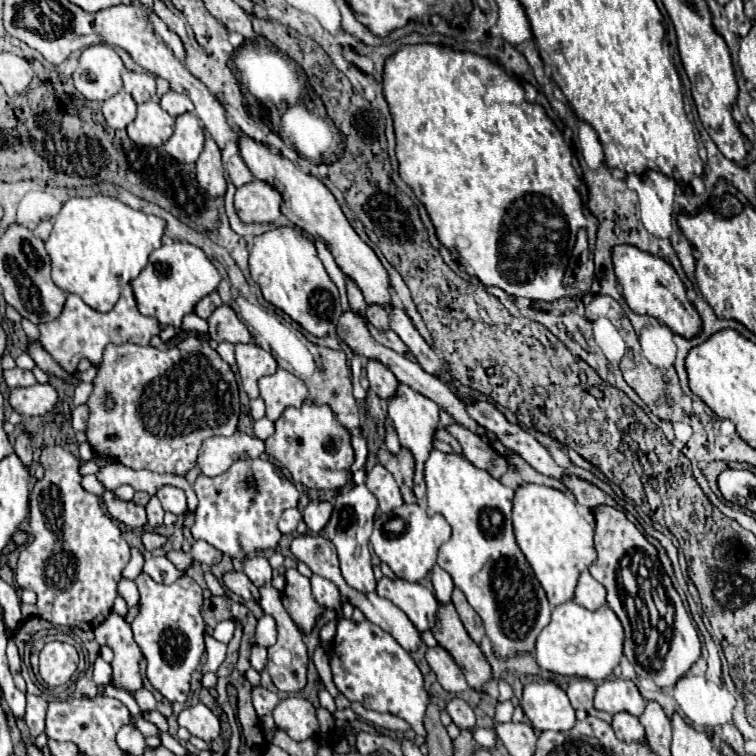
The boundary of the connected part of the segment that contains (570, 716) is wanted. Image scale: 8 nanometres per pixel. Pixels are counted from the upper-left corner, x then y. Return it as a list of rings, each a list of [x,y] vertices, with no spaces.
[[[532,682],[524,686],[522,710],[536,732],[568,732],[576,724],[574,708],[562,688],[554,682]]]

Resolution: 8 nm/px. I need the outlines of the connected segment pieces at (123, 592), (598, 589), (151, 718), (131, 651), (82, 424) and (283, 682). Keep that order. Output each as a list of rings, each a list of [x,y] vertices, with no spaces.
[[[120,580],[118,584],[118,594],[126,600],[128,608],[134,608],[138,604],[138,590],[136,590],[136,584],[132,580]]]
[[[582,572],[580,580],[578,580],[578,588],[576,588],[576,594],[574,594],[574,602],[588,608],[588,610],[596,610],[596,608],[604,608],[608,606],[606,602],[606,588],[596,582],[590,572]]]
[[[152,710],[152,712],[144,712],[142,714],[148,722],[152,722],[152,724],[156,724],[158,726],[158,730],[162,730],[162,732],[166,732],[168,730],[168,724],[166,724],[166,718],[158,712],[158,710]]]
[[[112,612],[96,630],[94,630],[96,642],[106,644],[114,650],[112,660],[112,676],[114,686],[124,690],[136,690],[142,686],[138,664],[142,660],[142,652],[138,644],[132,638],[130,624],[124,616]]]
[[[84,404],[76,406],[72,410],[72,426],[74,426],[74,430],[86,430],[86,420],[88,420],[88,408]]]
[[[260,586],[260,600],[258,604],[262,606],[262,610],[270,616],[274,616],[276,620],[276,626],[278,626],[278,642],[274,646],[268,648],[268,664],[266,664],[266,670],[270,672],[272,676],[272,682],[276,684],[278,690],[282,692],[298,692],[306,686],[306,668],[308,668],[308,654],[306,654],[306,646],[300,638],[300,632],[296,628],[296,624],[292,622],[290,614],[282,608],[282,602],[280,602],[280,592],[276,588],[264,588]]]

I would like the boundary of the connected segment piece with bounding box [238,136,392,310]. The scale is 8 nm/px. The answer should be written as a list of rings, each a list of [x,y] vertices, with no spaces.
[[[242,136],[240,138],[240,156],[248,164],[250,172],[258,178],[268,182],[272,188],[276,188],[282,194],[282,214],[298,228],[306,230],[310,236],[322,240],[328,250],[332,252],[336,264],[340,270],[350,278],[356,280],[356,286],[362,290],[366,304],[380,304],[384,310],[392,308],[392,296],[390,296],[390,276],[374,250],[354,232],[350,222],[346,220],[344,212],[340,210],[336,198],[332,192],[324,186],[324,182],[312,174],[306,174],[302,168],[292,164],[290,160],[282,158],[280,154],[268,152],[262,144],[254,142],[252,138]]]

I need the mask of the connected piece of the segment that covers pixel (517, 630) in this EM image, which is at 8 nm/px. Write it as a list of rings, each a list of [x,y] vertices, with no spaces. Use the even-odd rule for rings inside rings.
[[[434,450],[426,460],[424,480],[426,480],[426,486],[428,486],[428,514],[434,516],[436,512],[440,512],[446,518],[446,522],[452,526],[452,538],[438,552],[438,560],[436,560],[438,566],[452,576],[454,586],[464,592],[468,604],[482,618],[484,628],[486,628],[486,636],[492,642],[496,658],[508,660],[508,658],[514,658],[514,656],[532,654],[538,634],[550,622],[552,608],[548,604],[546,592],[542,590],[540,582],[536,580],[530,564],[526,562],[526,558],[520,552],[516,538],[514,538],[512,518],[510,518],[514,490],[504,486],[500,480],[492,478],[488,472],[476,468],[464,456],[442,454],[438,450]],[[490,510],[502,512],[504,520],[502,520],[500,526],[490,524],[490,520],[488,520]]]

